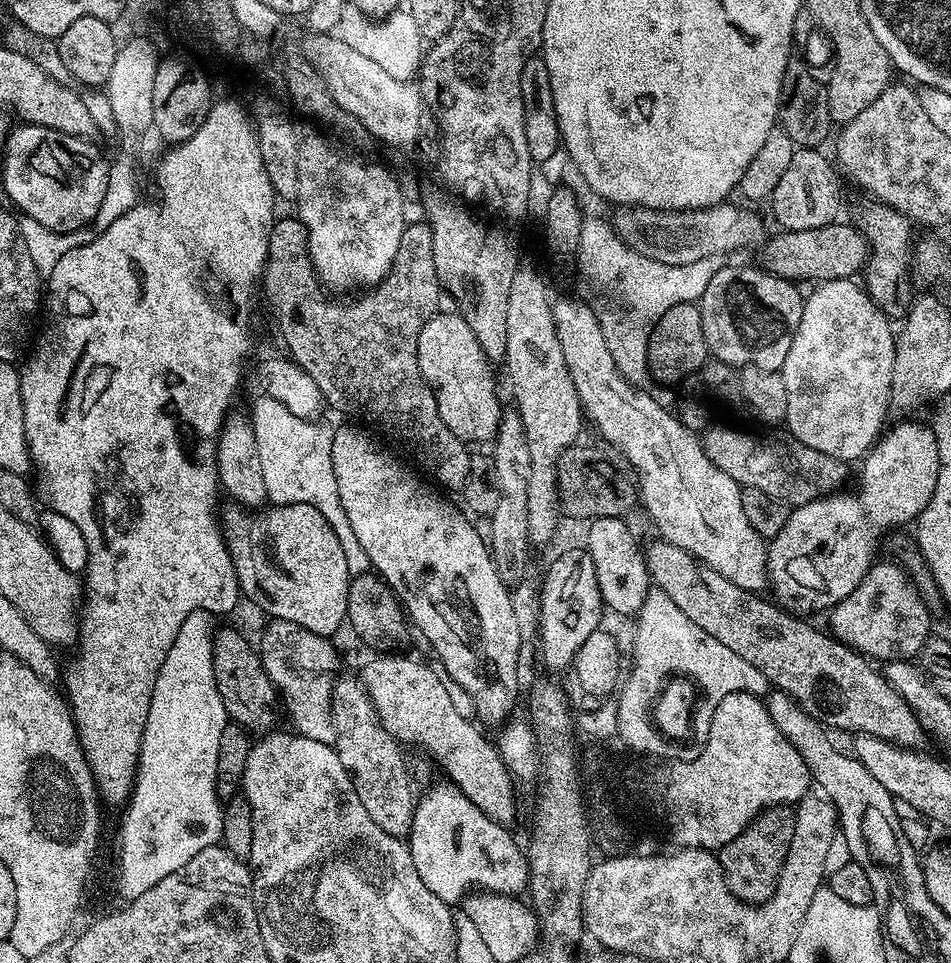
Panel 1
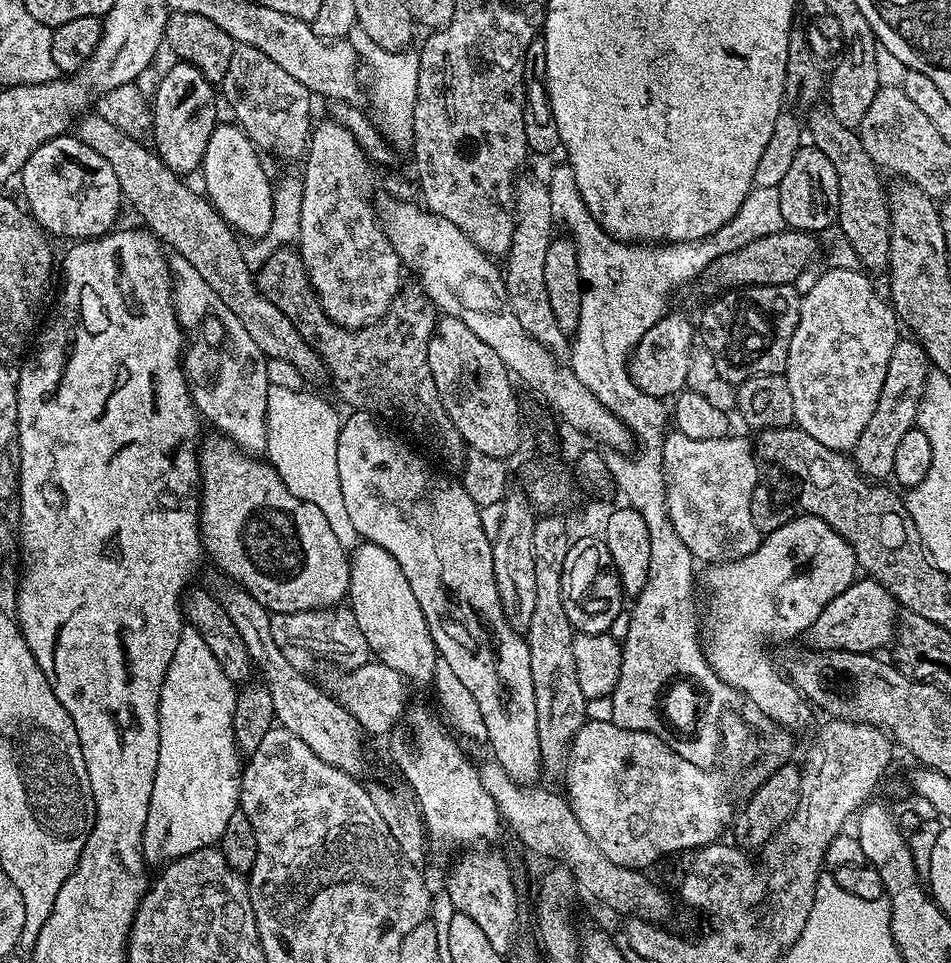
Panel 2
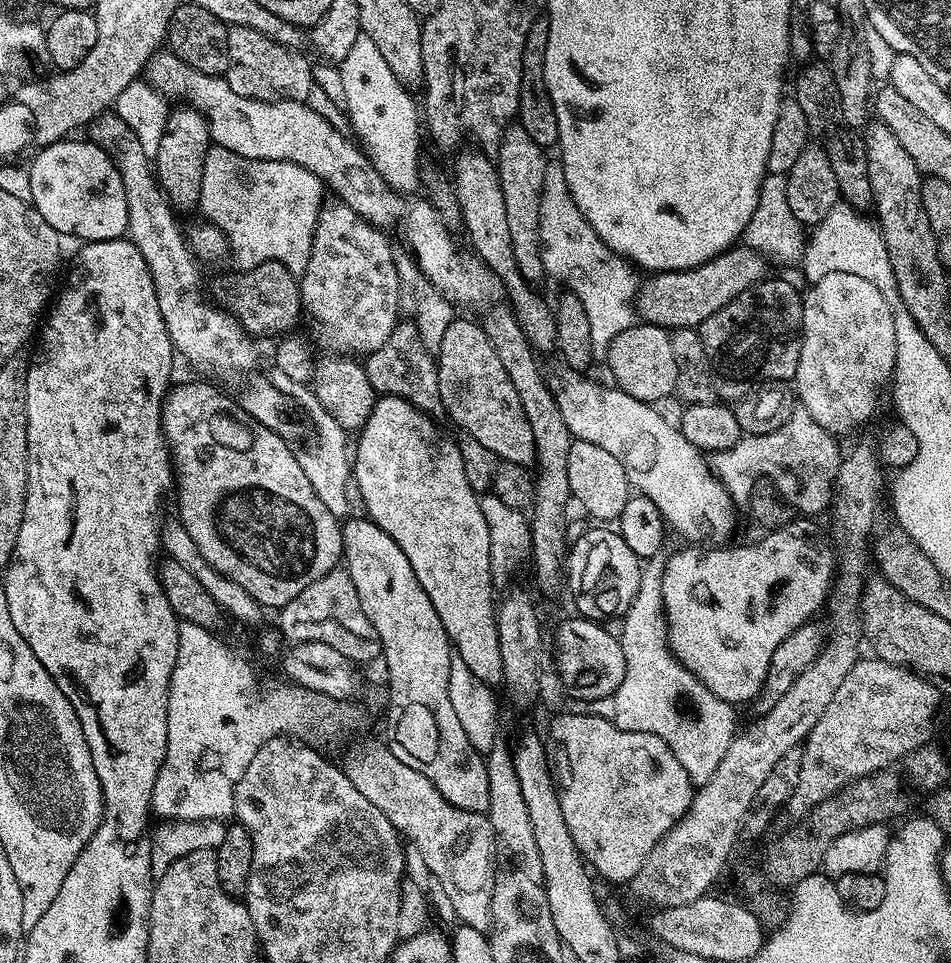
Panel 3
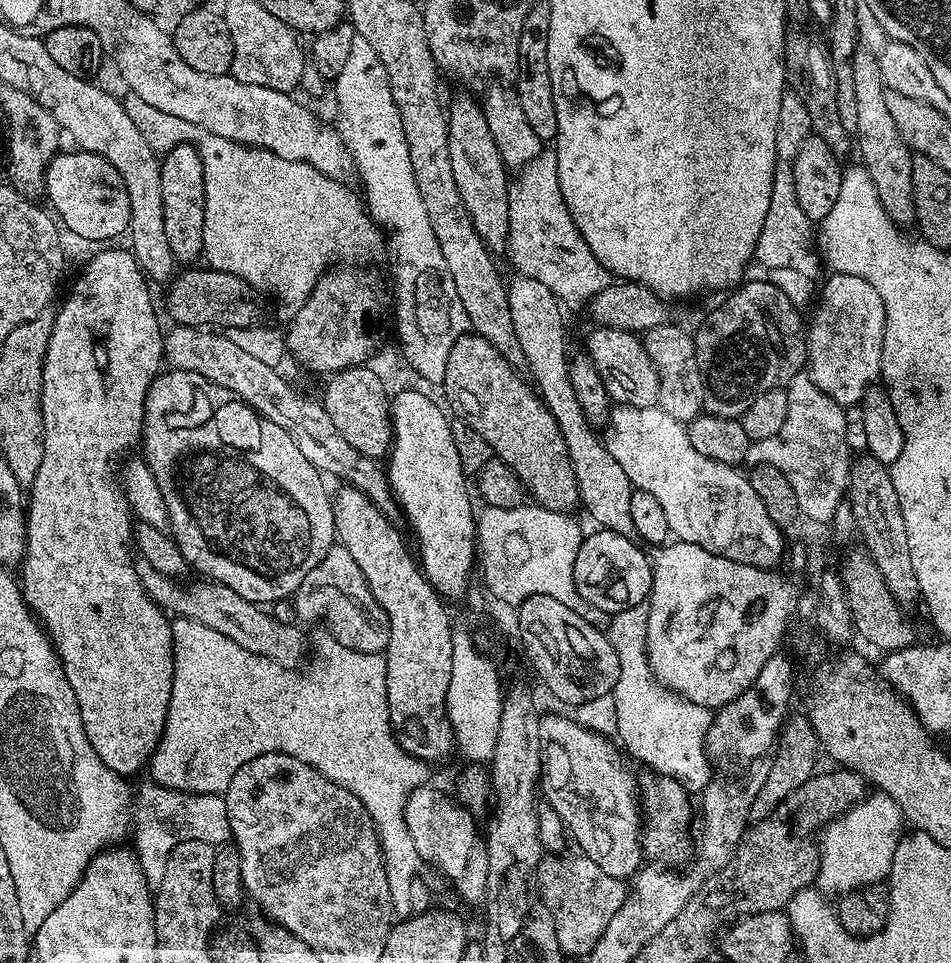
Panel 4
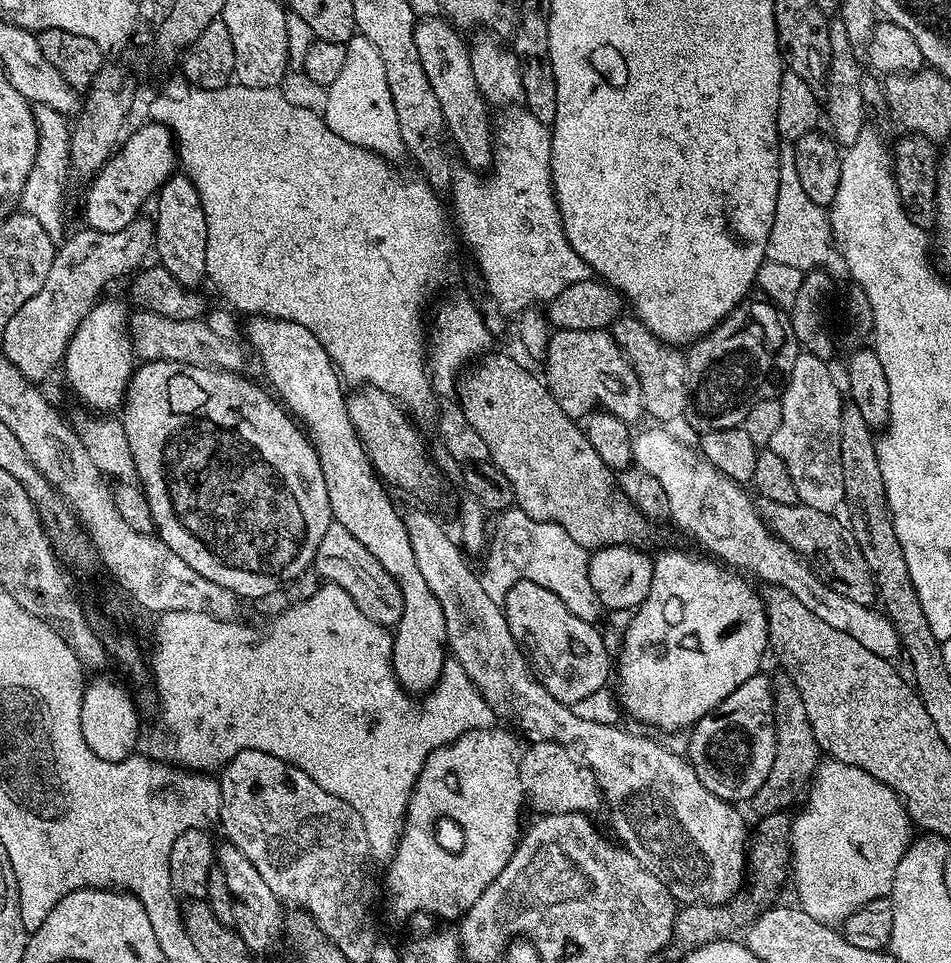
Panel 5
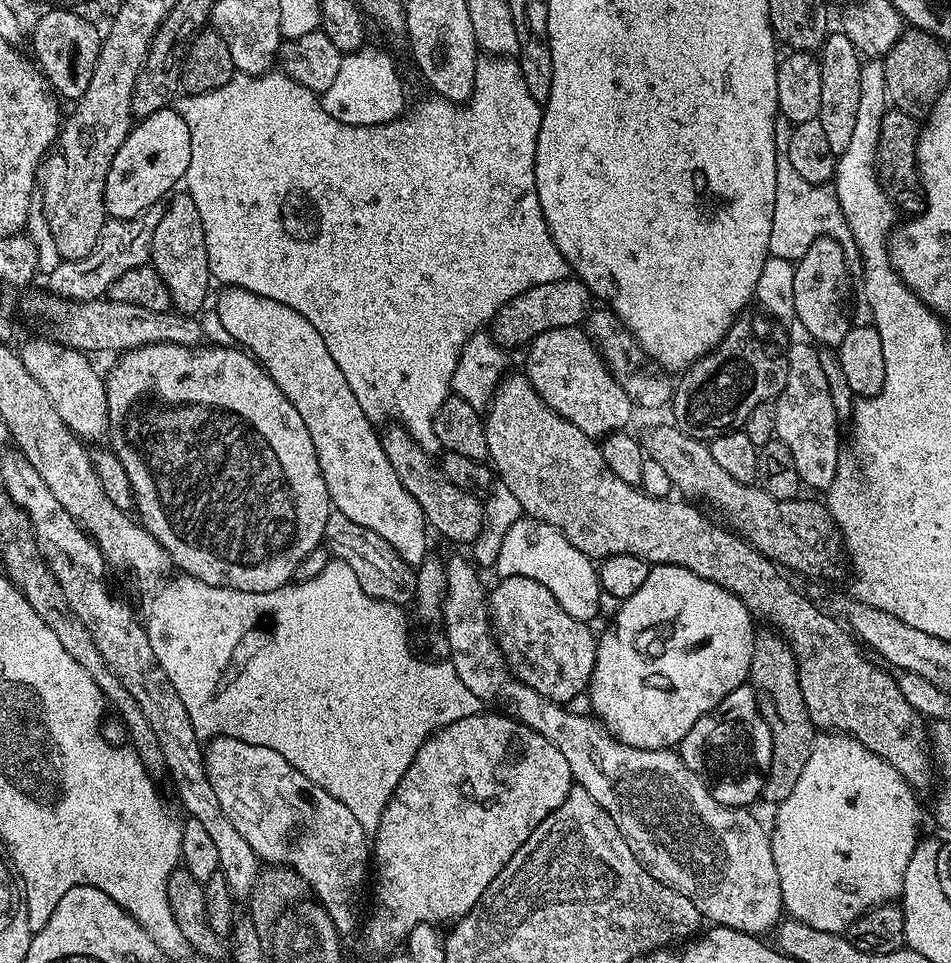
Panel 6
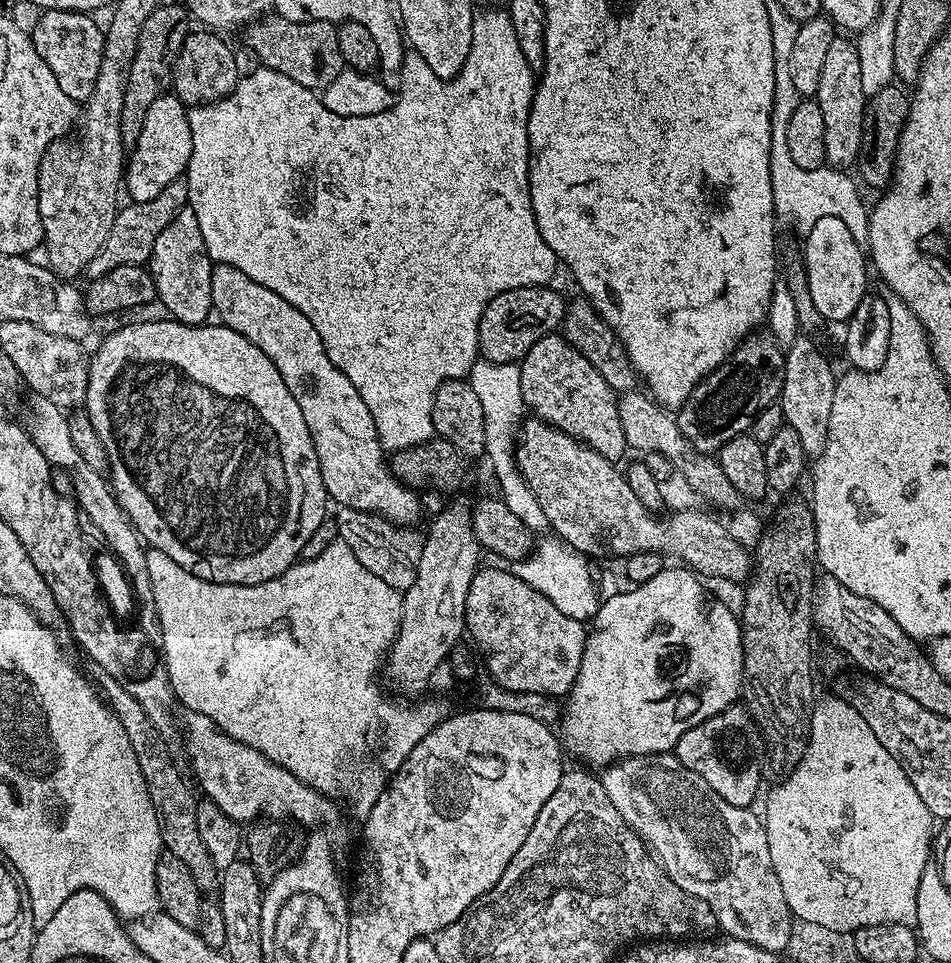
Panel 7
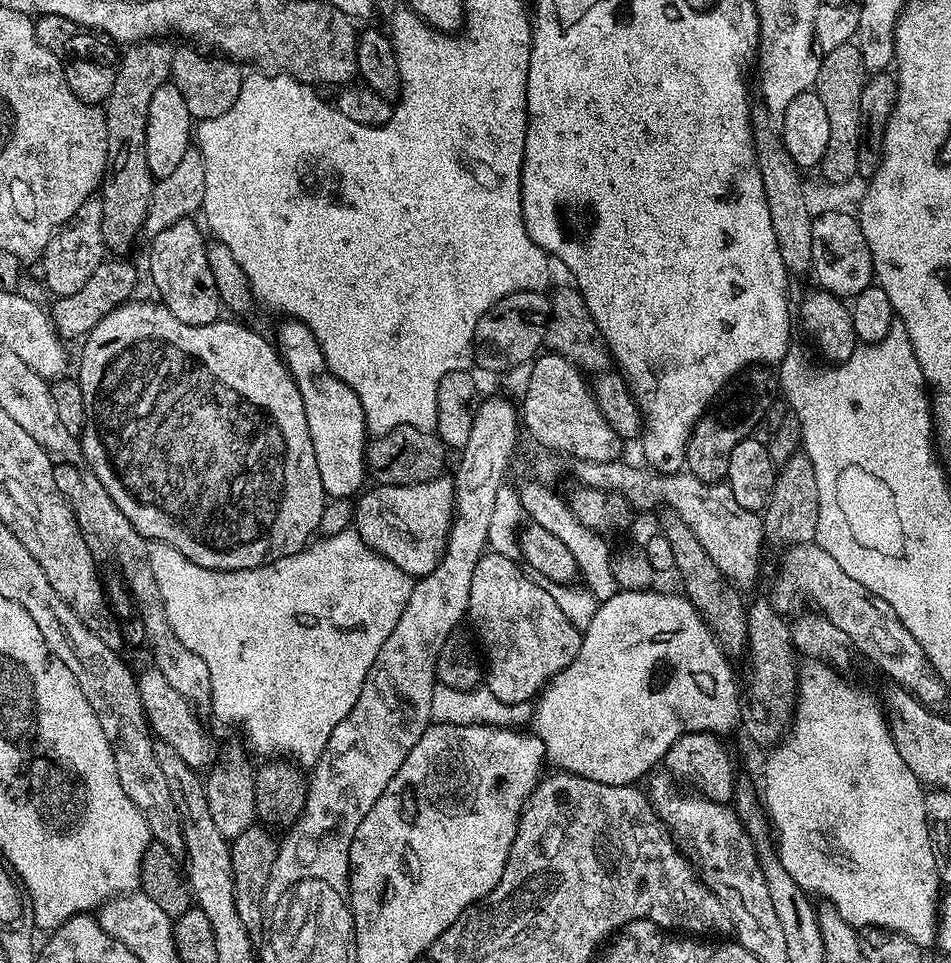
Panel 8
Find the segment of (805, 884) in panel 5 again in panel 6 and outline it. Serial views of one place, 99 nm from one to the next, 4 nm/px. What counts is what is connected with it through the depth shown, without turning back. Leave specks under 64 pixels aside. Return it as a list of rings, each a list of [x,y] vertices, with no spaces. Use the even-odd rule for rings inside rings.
[[[847,734],[817,735],[810,759],[806,761],[806,766],[802,769],[802,778],[798,778],[793,792],[781,804],[775,805],[776,821],[770,824],[774,866],[778,870],[784,912],[793,920],[801,920],[806,926],[814,926],[814,930],[843,933],[863,912],[869,912],[877,904],[895,901],[904,891],[906,865],[910,862],[910,854],[914,854],[917,840],[922,836],[920,808],[916,805],[916,796],[917,793],[900,777],[898,770],[894,770],[894,766],[890,766],[885,760],[878,758],[878,754],[866,750],[866,746],[862,746],[862,742],[858,742],[855,736]]]

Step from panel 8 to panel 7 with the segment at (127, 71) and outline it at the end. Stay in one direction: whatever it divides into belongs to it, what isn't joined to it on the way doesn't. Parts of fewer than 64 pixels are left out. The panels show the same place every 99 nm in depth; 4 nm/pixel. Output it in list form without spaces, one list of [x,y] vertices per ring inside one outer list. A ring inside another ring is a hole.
[[[161,3],[160,7],[152,11],[150,18],[146,18],[142,34],[138,34],[138,50],[130,66],[122,98],[122,138],[125,145],[135,144],[138,134],[142,134],[142,126],[146,123],[146,110],[150,110],[154,98],[165,95],[171,89],[172,67],[176,64],[182,42],[190,31],[189,9],[183,3],[180,4]]]

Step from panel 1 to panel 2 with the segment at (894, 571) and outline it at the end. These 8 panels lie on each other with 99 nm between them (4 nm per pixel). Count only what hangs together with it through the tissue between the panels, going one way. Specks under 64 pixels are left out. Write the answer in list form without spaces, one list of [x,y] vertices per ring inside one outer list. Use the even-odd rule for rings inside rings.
[[[860,578],[853,582],[834,602],[830,602],[814,618],[806,633],[807,647],[817,652],[879,653],[893,643],[898,631],[898,605],[877,580]]]

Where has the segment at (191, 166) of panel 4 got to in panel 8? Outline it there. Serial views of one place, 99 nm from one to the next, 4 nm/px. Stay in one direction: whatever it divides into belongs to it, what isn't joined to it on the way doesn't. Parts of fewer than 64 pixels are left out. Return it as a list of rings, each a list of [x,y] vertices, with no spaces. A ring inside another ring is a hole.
[[[189,218],[174,222],[174,226],[166,226],[162,234],[151,237],[149,244],[152,245],[148,248],[150,276],[162,296],[161,303],[180,322],[190,326],[210,325],[219,319],[222,312],[220,295],[217,294],[208,262],[209,245],[204,244],[205,233],[196,222]]]

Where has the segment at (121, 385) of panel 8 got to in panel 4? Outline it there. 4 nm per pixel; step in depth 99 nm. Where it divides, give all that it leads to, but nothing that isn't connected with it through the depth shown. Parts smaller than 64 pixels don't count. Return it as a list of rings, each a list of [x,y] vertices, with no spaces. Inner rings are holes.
[[[172,368],[161,371],[156,377],[144,403],[142,455],[154,474],[154,482],[158,482],[158,490],[162,490],[162,498],[166,498],[166,510],[170,510],[168,523],[170,535],[182,550],[189,569],[193,573],[201,572],[204,575],[201,577],[209,581],[230,586],[234,594],[242,594],[242,598],[246,598],[252,604],[271,606],[277,600],[289,599],[301,586],[306,574],[314,570],[314,566],[318,566],[322,558],[326,557],[327,551],[336,540],[336,527],[332,513],[333,497],[330,492],[328,496],[328,488],[324,485],[325,477],[317,468],[310,466],[310,462],[306,462],[302,450],[298,450],[298,445],[294,443],[294,438],[290,438],[290,434],[286,434],[282,426],[274,426],[274,422],[270,422],[265,416],[260,416],[247,402],[237,398],[230,390],[202,378],[202,374]]]

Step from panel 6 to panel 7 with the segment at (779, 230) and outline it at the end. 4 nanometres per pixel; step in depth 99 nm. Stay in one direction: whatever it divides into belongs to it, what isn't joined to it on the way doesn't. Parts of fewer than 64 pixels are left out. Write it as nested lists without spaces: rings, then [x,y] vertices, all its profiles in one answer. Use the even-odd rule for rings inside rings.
[[[769,3],[770,38],[774,38],[774,106],[772,107],[772,125],[770,126],[770,182],[774,194],[774,206],[777,217],[788,224],[793,224],[800,234],[807,234],[810,226],[818,222],[818,218],[842,218],[846,226],[850,226],[850,234],[856,236],[861,246],[868,243],[869,205],[864,205],[860,192],[856,189],[857,181],[848,177],[847,171],[831,166],[802,170],[794,158],[790,158],[790,146],[786,146],[786,133],[790,127],[790,117],[801,102],[801,95],[794,86],[794,78],[790,78],[790,50],[794,50],[794,38],[798,38],[800,24],[782,6]]]

